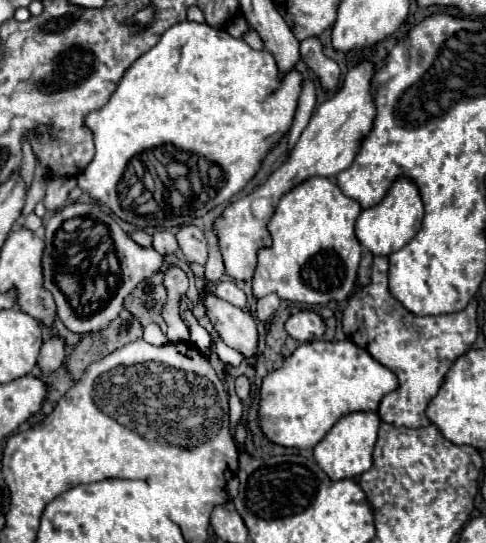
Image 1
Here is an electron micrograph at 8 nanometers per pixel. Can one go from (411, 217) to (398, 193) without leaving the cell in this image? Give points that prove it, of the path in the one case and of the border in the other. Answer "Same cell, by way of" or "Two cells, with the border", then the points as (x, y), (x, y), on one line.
Same cell, by way of (404, 207)

